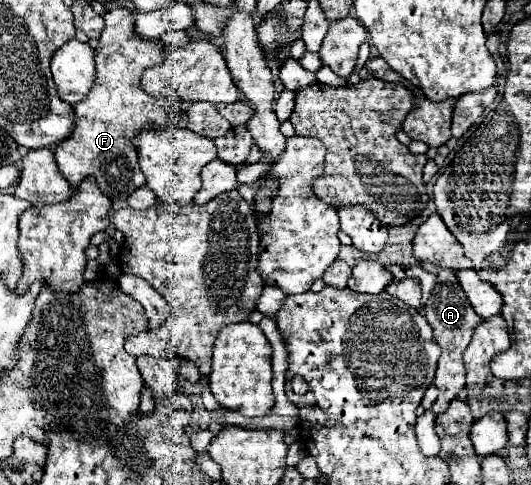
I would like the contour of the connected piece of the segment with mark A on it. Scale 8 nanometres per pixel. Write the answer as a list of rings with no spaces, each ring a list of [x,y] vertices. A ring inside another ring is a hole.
[[[449,272],[449,282],[437,282],[431,298],[425,304],[425,318],[429,322],[429,326],[433,328],[435,340],[441,346],[441,356],[439,356],[439,366],[435,372],[435,386],[439,388],[439,398],[433,402],[433,414],[441,414],[445,412],[445,408],[449,406],[449,402],[453,398],[457,398],[459,390],[465,386],[465,366],[463,366],[463,352],[473,336],[475,326],[481,322],[481,318],[475,314],[475,310],[471,308],[461,284],[455,280],[455,272]]]

